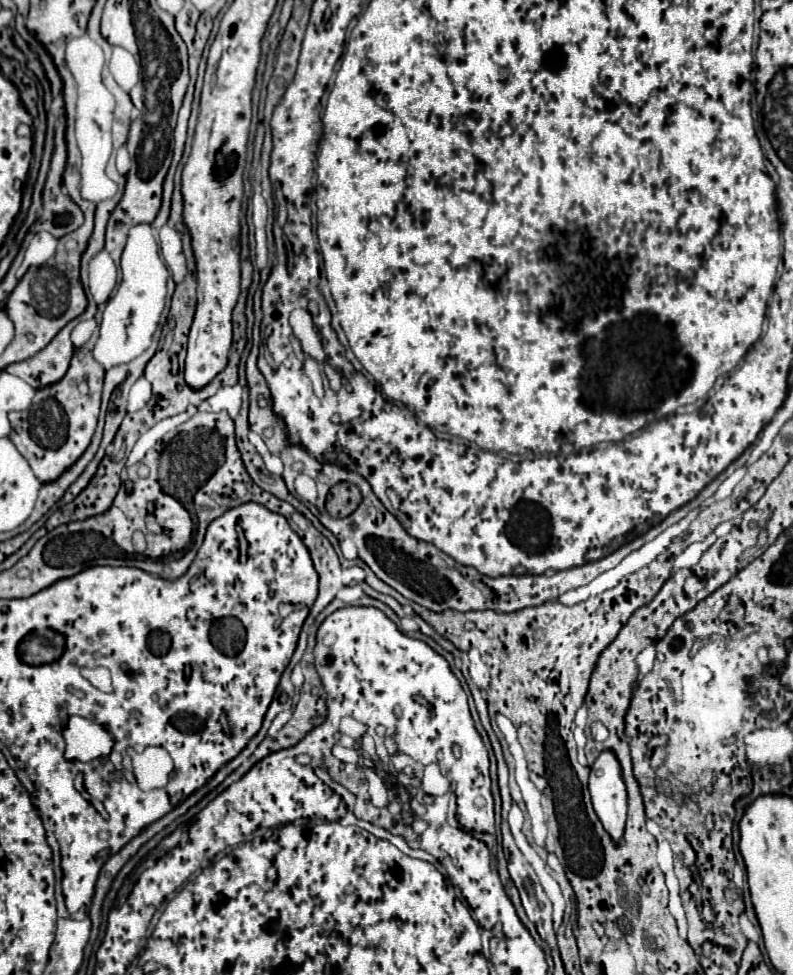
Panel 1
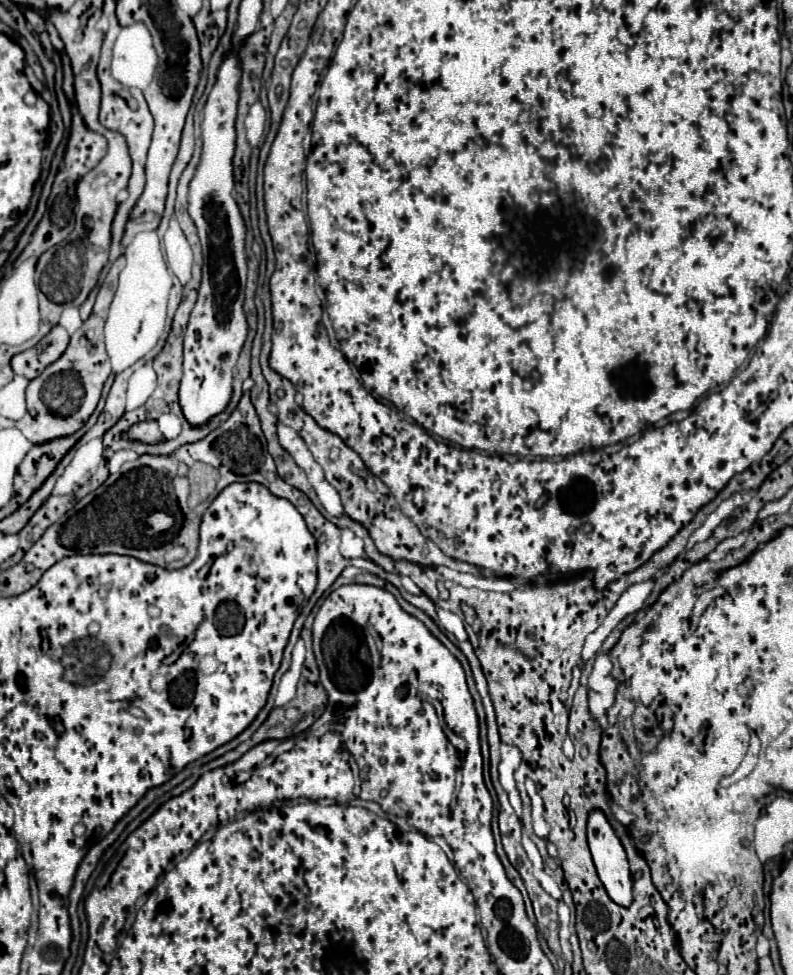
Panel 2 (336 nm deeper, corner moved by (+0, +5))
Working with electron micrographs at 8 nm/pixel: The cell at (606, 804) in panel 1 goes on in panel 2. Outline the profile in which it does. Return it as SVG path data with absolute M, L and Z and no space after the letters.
M595 810L587 822L587 842L597 868L599 880L603 882L609 898L627 908L633 902L633 880L629 872L629 862L625 850L615 836L611 824L603 812Z

